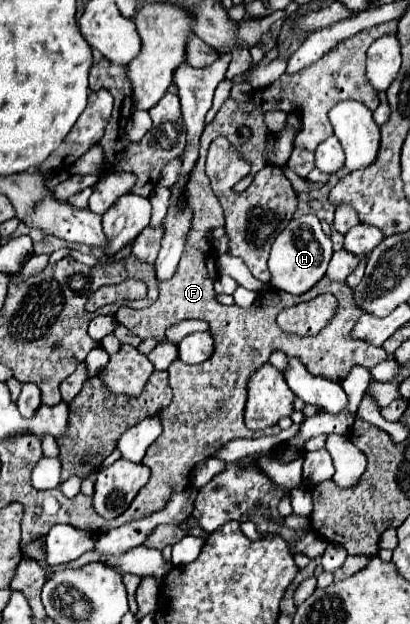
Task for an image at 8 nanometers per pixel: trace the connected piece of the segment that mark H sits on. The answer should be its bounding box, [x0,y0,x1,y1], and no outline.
[268,214,332,294]

